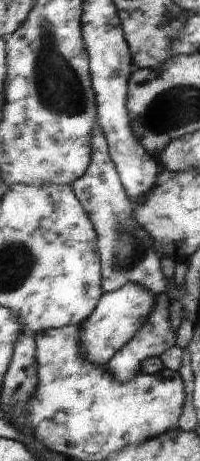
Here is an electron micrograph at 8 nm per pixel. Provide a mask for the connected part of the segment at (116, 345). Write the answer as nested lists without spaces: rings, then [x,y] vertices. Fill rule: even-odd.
[[[125,285],[123,289],[104,293],[92,316],[84,321],[80,332],[80,351],[95,366],[107,366],[116,353],[119,353],[136,333],[141,325],[148,321],[149,314],[155,308],[155,295],[141,286]]]

